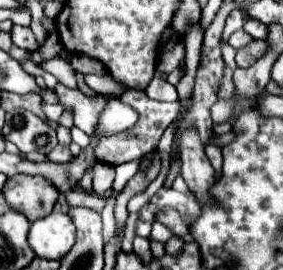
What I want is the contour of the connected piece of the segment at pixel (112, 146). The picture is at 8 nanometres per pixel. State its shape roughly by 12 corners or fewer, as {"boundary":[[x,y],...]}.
{"boundary":[[128,90],[122,104],[138,122],[98,136],[98,162],[116,166],[152,152],[180,102],[158,102]]}

